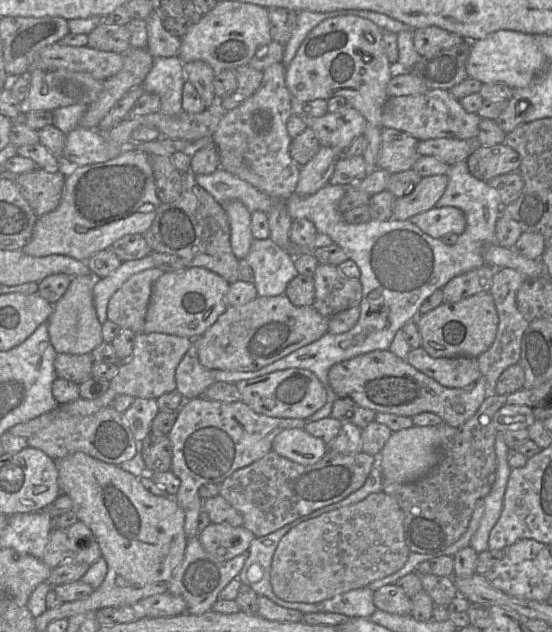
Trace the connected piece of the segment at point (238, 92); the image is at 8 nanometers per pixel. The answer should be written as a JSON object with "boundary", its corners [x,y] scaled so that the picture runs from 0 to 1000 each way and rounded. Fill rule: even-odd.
{"boundary":[[[449,101],[417,109],[424,112],[431,134],[424,146],[395,157],[406,176],[417,176],[457,152],[476,125],[476,112],[460,109]]]}

